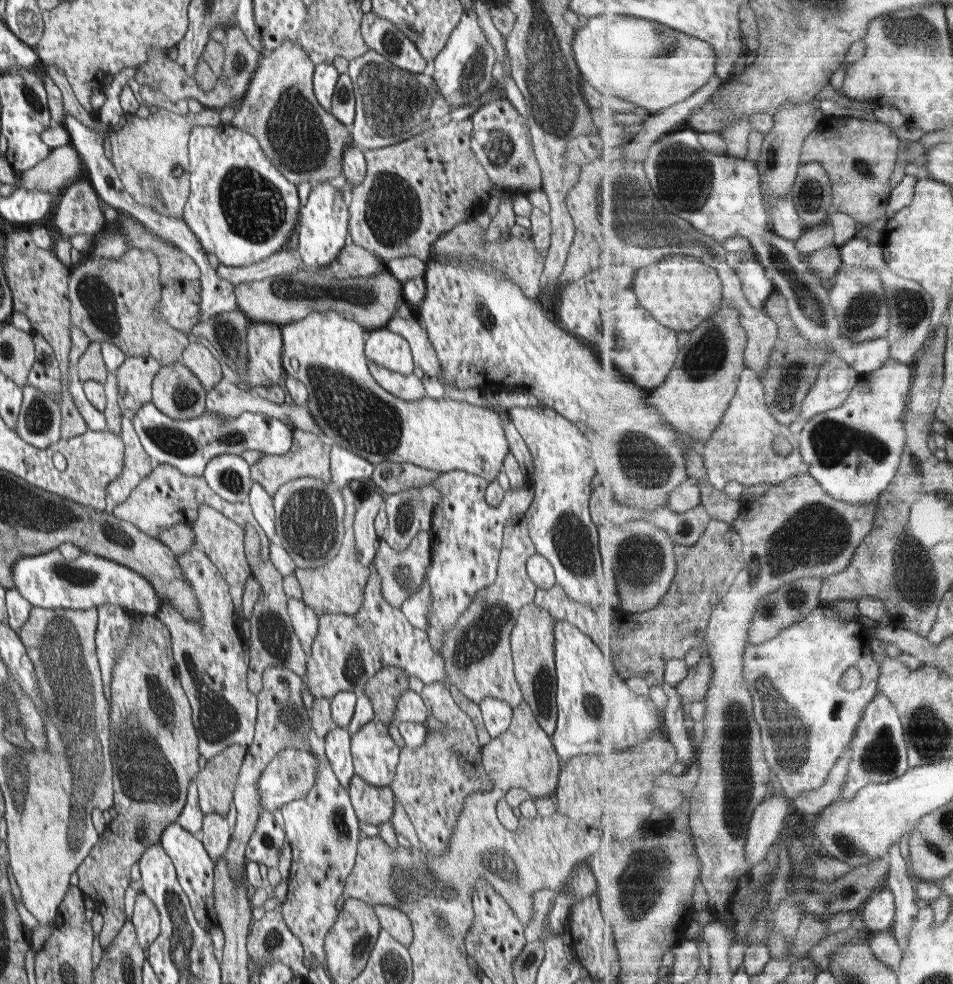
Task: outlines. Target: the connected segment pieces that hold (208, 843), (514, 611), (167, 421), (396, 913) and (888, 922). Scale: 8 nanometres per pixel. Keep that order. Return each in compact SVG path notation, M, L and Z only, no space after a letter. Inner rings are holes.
M206 814L203 817L200 839L204 850L211 856L214 866L224 856L230 842L230 826L227 818L220 814Z
M524 514L514 515L512 519L508 519L503 530L496 580L476 593L470 607L444 635L438 654L444 658L449 676L446 684L454 684L474 703L488 698L500 699L514 708L524 701L513 671L511 630L516 624L520 610L534 600L537 586L528 576L527 562L535 553Z
M149 403L140 407L130 421L150 460L159 465L170 464L186 475L204 474L208 462L222 454L242 455L247 450L257 450L267 455L284 455L293 443L294 430L290 430L285 421L255 412L223 418L217 412L206 410L198 418L174 420Z
M374 904L373 909L379 918L381 928L404 947L410 947L412 943L412 925L410 919L394 906L386 904Z
M887 885L872 896L860 912L874 933L893 930L899 914L896 891Z

